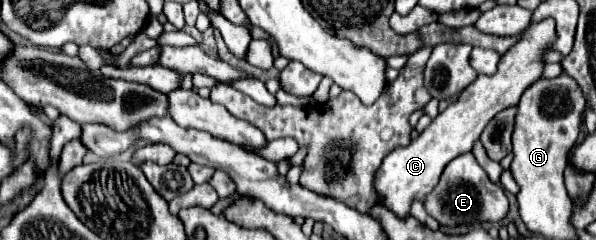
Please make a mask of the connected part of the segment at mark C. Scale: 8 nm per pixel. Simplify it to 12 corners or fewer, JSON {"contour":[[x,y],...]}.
{"contour":[[532,24],[374,178],[378,204],[408,218],[446,164],[542,76],[556,30]]}

